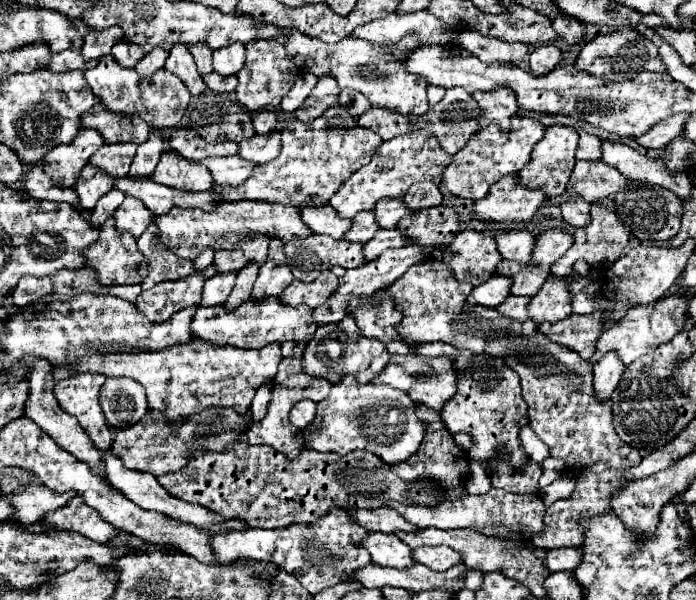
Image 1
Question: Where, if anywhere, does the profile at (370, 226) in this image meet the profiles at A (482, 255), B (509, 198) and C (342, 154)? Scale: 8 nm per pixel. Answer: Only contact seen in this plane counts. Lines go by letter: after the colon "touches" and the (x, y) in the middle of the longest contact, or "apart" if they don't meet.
A: apart
B: apart
C: apart

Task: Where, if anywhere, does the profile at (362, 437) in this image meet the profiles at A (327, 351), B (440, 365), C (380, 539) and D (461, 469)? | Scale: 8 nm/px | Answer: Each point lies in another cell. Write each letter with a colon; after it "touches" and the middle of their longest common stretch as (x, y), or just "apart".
A: touches (355, 378)
B: touches (397, 388)
C: apart
D: touches (418, 448)

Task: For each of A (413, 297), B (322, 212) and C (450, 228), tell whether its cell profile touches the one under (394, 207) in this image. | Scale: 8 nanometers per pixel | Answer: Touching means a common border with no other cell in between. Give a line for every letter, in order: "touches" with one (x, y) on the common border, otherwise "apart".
A: apart
B: apart
C: touches (405, 218)

